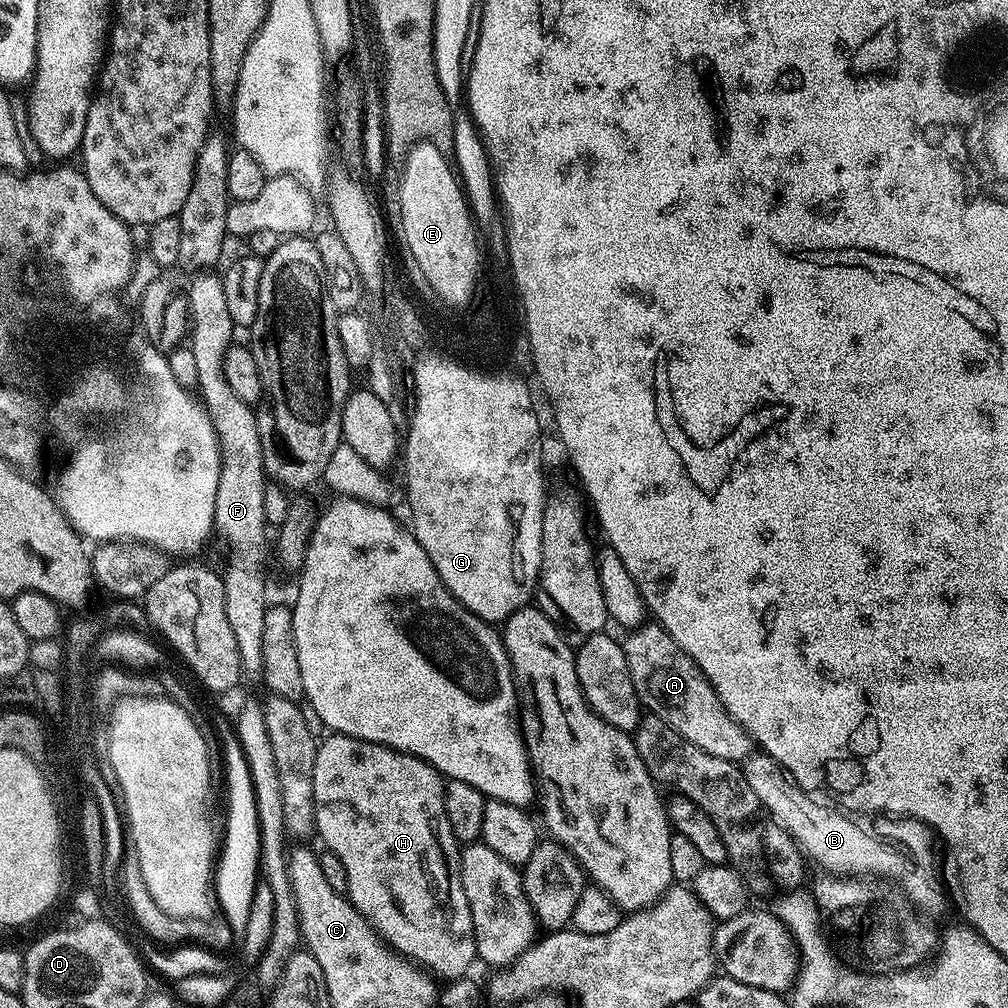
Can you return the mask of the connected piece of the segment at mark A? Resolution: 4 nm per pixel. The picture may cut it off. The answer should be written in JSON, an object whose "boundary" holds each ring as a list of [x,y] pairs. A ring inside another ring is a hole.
{"boundary":[[[645,622],[625,636],[628,637],[623,637],[622,643],[626,666],[630,670],[630,682],[634,682],[641,709],[662,718],[662,722],[678,730],[686,742],[694,742],[698,750],[706,750],[706,754],[714,754],[714,758],[742,762],[754,751],[747,730],[730,718],[700,667],[681,650],[674,638],[670,638],[661,624]]]}

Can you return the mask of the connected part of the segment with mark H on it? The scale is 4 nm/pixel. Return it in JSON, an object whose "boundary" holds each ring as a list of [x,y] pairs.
{"boundary":[[[328,734],[325,740],[321,739],[316,746],[314,758],[314,825],[315,835],[320,835],[323,847],[342,861],[342,867],[346,869],[346,886],[348,901],[362,914],[362,918],[368,920],[369,926],[376,931],[377,936],[392,949],[393,952],[411,960],[421,969],[427,970],[433,977],[444,982],[458,980],[467,977],[472,971],[472,963],[477,963],[476,939],[474,938],[474,922],[470,914],[470,906],[466,902],[466,890],[462,890],[462,878],[460,877],[460,853],[461,845],[456,839],[454,830],[450,830],[450,818],[446,818],[446,802],[444,801],[444,786],[446,780],[431,764],[425,760],[419,760],[405,752],[395,752],[385,744],[375,744],[369,740],[359,740],[353,736],[341,736]]]}

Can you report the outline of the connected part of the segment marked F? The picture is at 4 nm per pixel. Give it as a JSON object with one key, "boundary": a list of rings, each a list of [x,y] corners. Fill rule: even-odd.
{"boundary":[[[204,270],[192,280],[192,285],[187,285],[186,295],[188,298],[188,319],[190,321],[190,347],[194,354],[194,362],[198,369],[196,388],[199,399],[204,409],[208,412],[210,422],[216,431],[216,437],[220,443],[220,477],[218,478],[218,490],[214,494],[214,522],[212,523],[215,535],[220,535],[224,548],[228,551],[228,561],[222,567],[222,579],[224,582],[224,597],[226,598],[226,619],[230,621],[230,630],[234,633],[234,642],[238,642],[238,654],[240,655],[240,670],[245,677],[248,676],[256,682],[263,681],[262,670],[262,629],[266,618],[266,610],[270,607],[268,592],[264,589],[264,563],[270,560],[270,540],[268,544],[269,525],[264,522],[264,490],[266,477],[264,475],[264,463],[262,462],[262,442],[260,431],[256,425],[258,416],[253,405],[242,402],[224,377],[222,362],[226,350],[232,347],[231,330],[233,327],[230,318],[230,310],[226,307],[226,290],[224,281],[215,271]]]}

